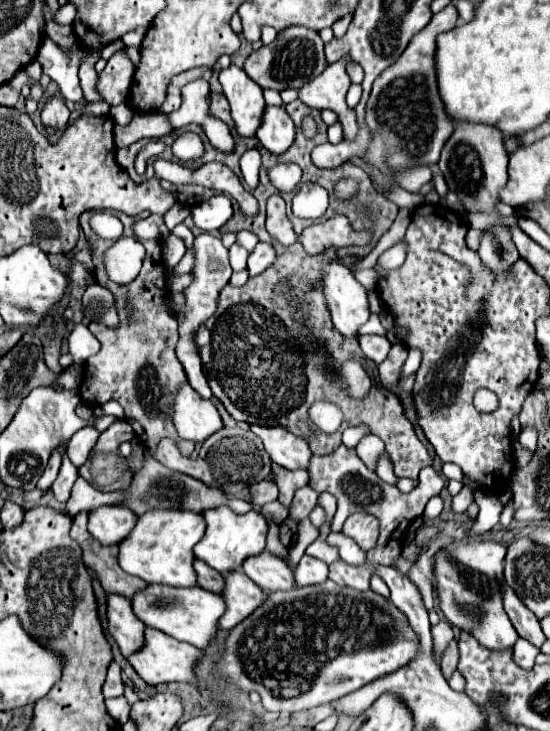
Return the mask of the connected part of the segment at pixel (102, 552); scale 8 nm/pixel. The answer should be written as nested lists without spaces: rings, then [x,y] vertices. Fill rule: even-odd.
[[[79,512],[73,518],[71,526],[71,538],[81,546],[83,550],[83,562],[87,568],[95,570],[101,586],[107,594],[121,594],[127,598],[133,598],[135,592],[143,590],[147,582],[123,572],[117,564],[117,546],[101,546],[87,530],[87,512]]]

